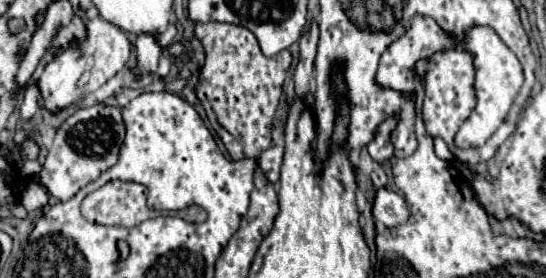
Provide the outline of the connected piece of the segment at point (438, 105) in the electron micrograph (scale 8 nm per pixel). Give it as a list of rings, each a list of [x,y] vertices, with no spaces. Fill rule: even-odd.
[[[458,48],[436,52],[434,56],[420,60],[414,66],[414,74],[420,76],[422,82],[424,82],[422,118],[424,118],[426,132],[430,132],[432,136],[442,136],[444,142],[448,144],[450,152],[454,154],[454,158],[466,162],[468,166],[476,166],[482,160],[490,160],[494,156],[494,152],[500,148],[500,144],[488,144],[488,148],[468,148],[468,150],[454,146],[456,130],[462,126],[462,122],[468,118],[468,112],[472,112],[476,105],[474,64],[472,64],[470,52],[458,50]]]

